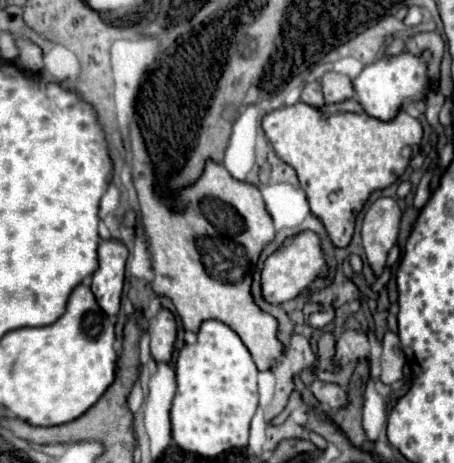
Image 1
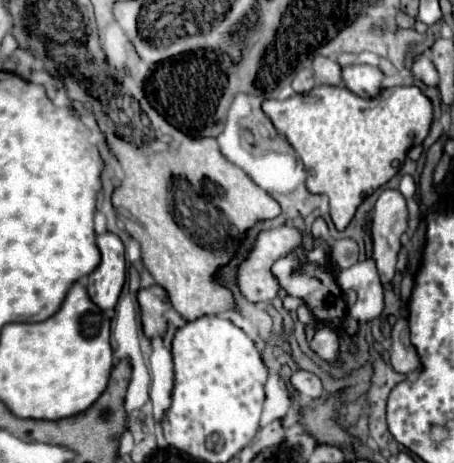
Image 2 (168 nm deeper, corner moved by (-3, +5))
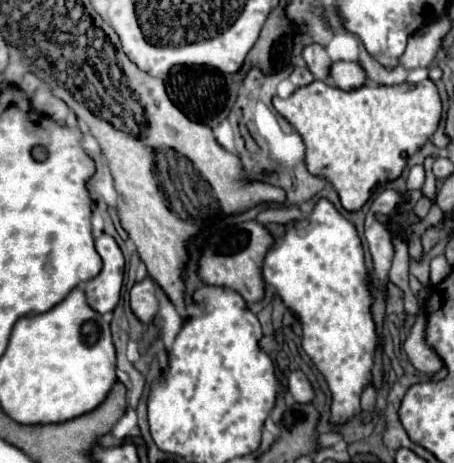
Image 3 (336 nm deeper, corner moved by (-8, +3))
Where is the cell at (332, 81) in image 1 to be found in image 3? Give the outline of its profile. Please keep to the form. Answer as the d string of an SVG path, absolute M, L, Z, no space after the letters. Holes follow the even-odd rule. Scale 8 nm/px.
M310 43L302 49L302 59L306 61L308 69L312 71L314 79L320 79L320 81L326 81L328 79L328 73L330 73L330 57L326 53L326 49L318 43Z

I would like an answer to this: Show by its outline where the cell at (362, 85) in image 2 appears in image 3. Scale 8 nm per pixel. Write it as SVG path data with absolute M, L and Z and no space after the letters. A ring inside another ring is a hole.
M336 61L330 65L330 77L334 81L334 85L338 89L350 91L350 89L358 89L364 85L366 75L362 71L362 67L358 63L350 63L350 61Z

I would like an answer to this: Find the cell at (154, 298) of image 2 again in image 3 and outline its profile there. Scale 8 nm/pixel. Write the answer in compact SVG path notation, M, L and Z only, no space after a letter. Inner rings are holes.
M150 277L142 279L130 289L130 309L142 323L150 323L158 313L158 299L154 295L154 281Z

